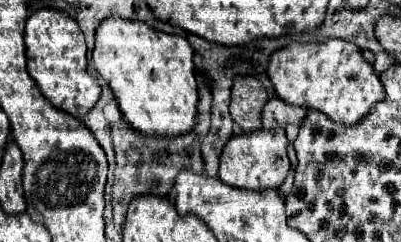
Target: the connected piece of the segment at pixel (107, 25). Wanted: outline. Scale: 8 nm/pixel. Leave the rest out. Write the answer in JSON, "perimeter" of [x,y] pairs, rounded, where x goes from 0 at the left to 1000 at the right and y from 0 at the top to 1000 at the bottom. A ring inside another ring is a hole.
{"perimeter":[[[274,70],[239,128],[229,277],[269,343],[319,517],[369,566],[444,566],[489,517],[484,202],[459,153],[384,128],[354,87]]]}

